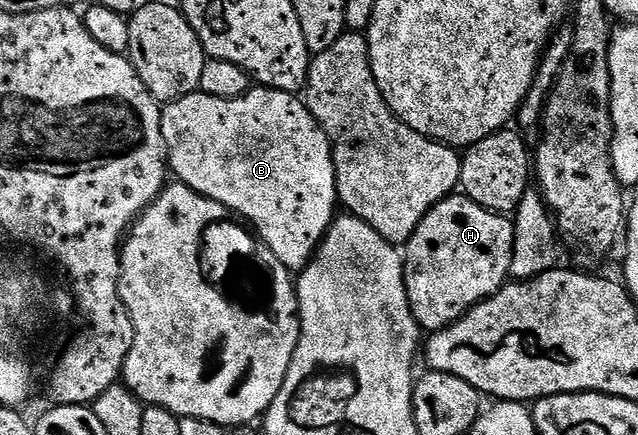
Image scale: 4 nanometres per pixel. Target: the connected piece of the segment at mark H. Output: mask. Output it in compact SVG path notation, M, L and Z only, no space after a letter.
M463 194L448 196L441 204L435 204L422 218L418 230L408 243L403 245L404 285L408 295L408 305L416 323L425 333L440 332L460 320L476 304L489 300L503 288L512 271L512 251L514 250L515 223L507 215L487 212Z

